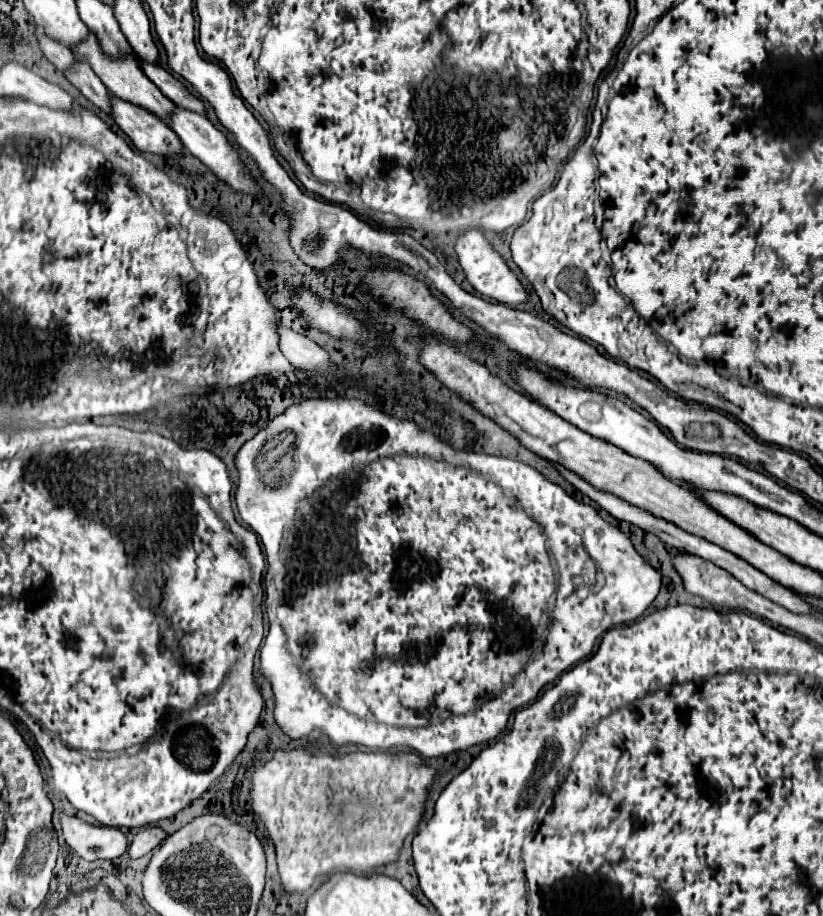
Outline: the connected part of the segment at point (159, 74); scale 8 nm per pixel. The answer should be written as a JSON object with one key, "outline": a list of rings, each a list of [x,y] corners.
{"outline":[[[143,59],[141,69],[143,69],[143,73],[163,91],[163,95],[169,97],[175,105],[181,105],[181,107],[185,107],[185,109],[193,109],[193,111],[197,111],[197,113],[205,113],[203,103],[201,103],[197,97],[193,97],[193,95],[185,89],[185,85],[183,85],[181,81],[177,81],[171,73],[167,73],[161,65]]]}

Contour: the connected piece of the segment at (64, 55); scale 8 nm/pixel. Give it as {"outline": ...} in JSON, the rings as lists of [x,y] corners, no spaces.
{"outline":[[[39,27],[35,29],[35,37],[37,37],[37,41],[39,41],[39,47],[41,47],[43,55],[45,55],[59,71],[63,71],[63,69],[67,69],[69,65],[75,63],[75,57],[73,57],[73,53],[71,53],[71,49],[65,47],[65,45],[59,45],[55,39],[43,35],[43,31],[41,31]]]}

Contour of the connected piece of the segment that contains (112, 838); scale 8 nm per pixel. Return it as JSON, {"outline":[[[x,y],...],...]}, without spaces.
{"outline":[[[61,815],[61,831],[65,843],[85,861],[115,859],[127,849],[127,837],[115,827],[97,827],[79,817]]]}

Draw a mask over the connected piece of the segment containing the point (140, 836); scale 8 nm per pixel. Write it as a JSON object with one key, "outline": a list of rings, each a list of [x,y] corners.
{"outline":[[[141,827],[139,833],[133,837],[133,841],[129,843],[127,853],[131,859],[139,859],[149,851],[153,851],[163,839],[165,839],[165,833],[159,827]]]}

